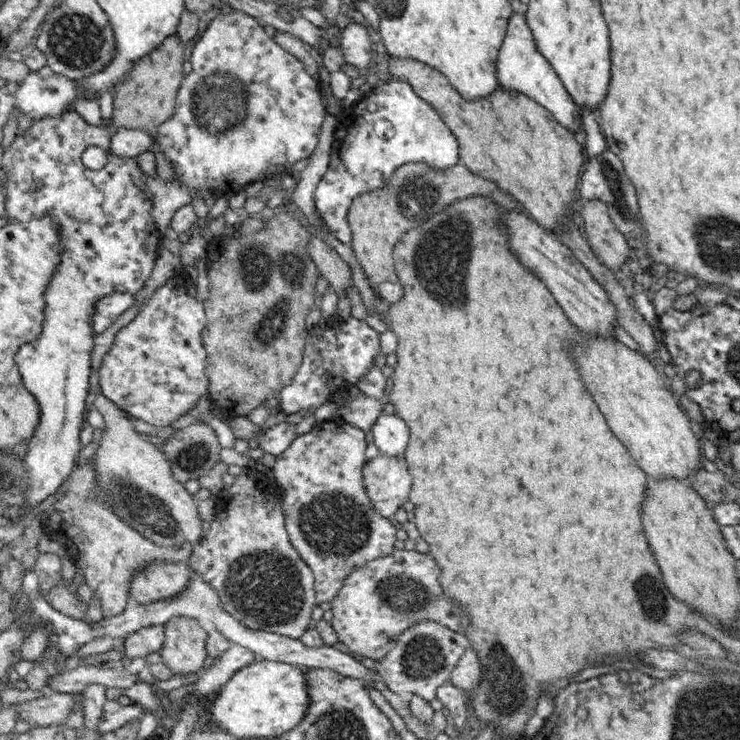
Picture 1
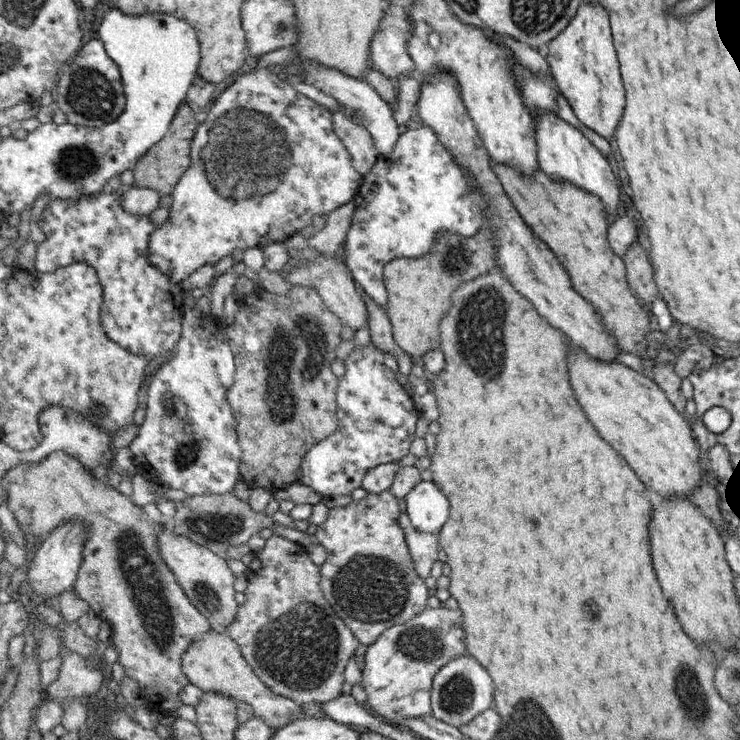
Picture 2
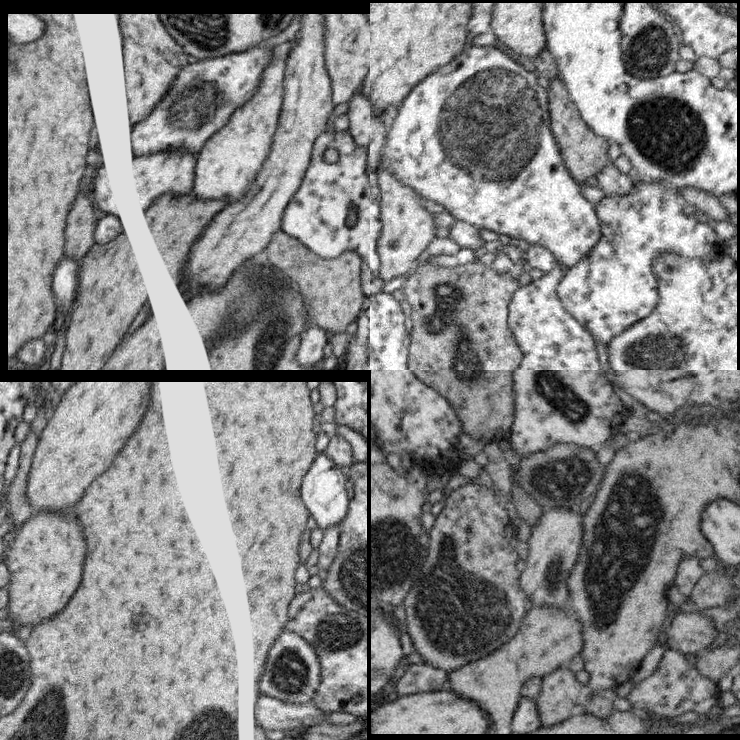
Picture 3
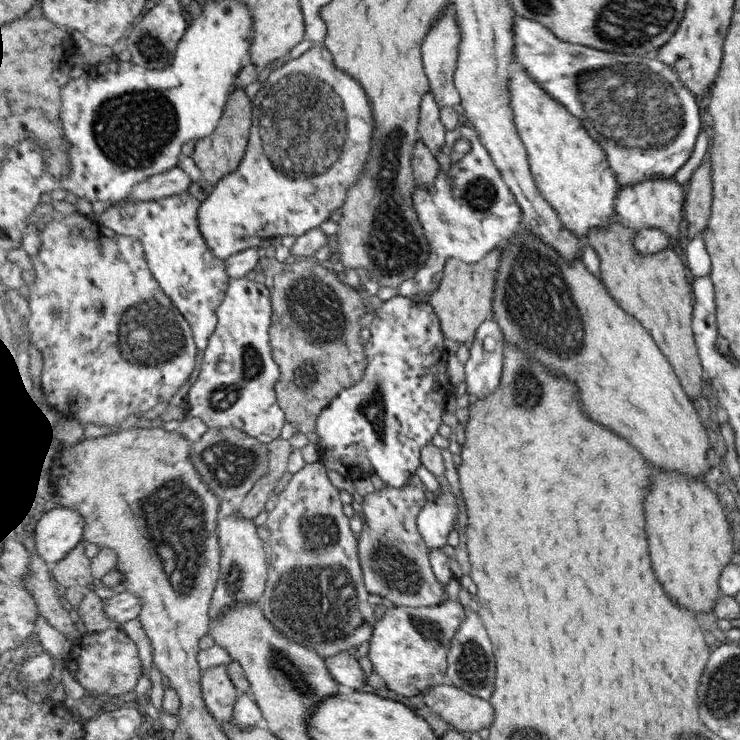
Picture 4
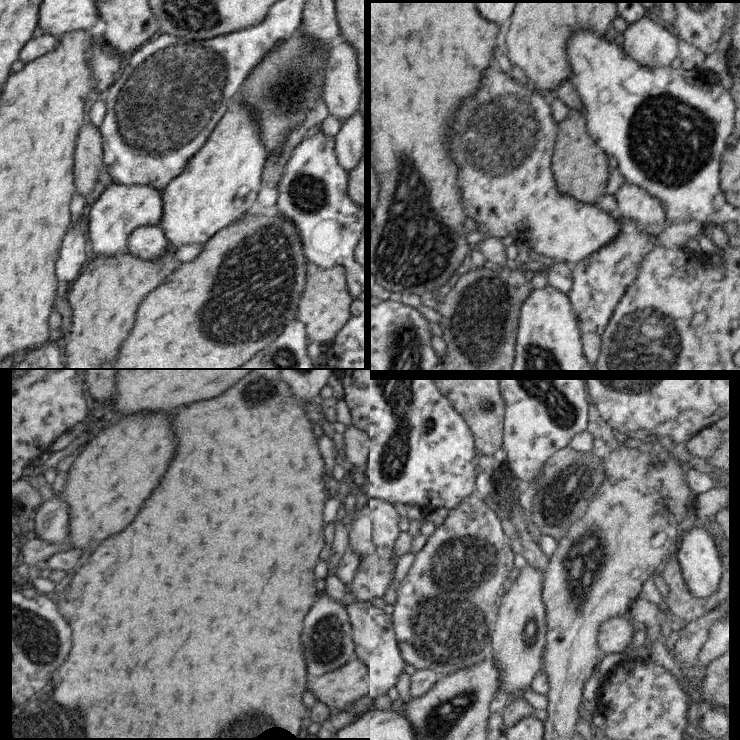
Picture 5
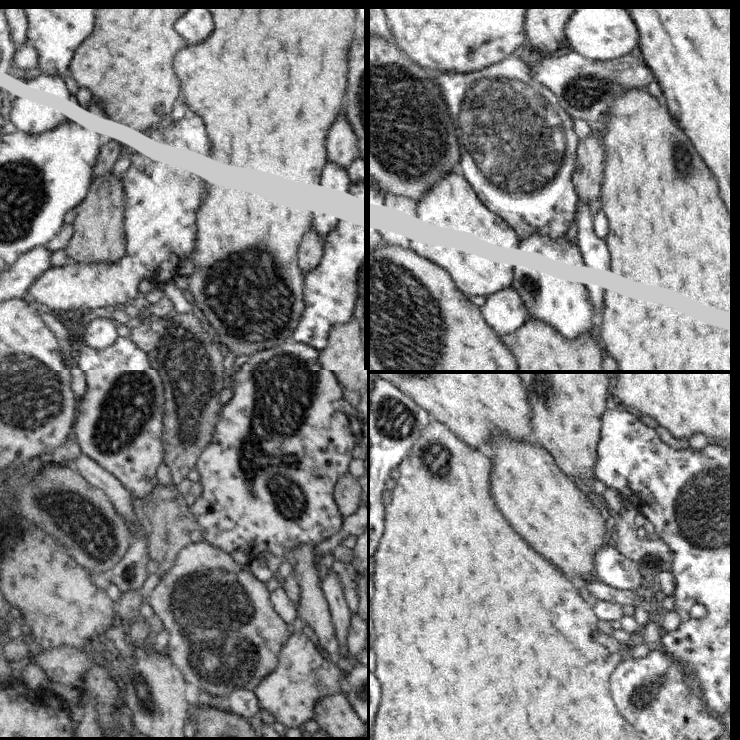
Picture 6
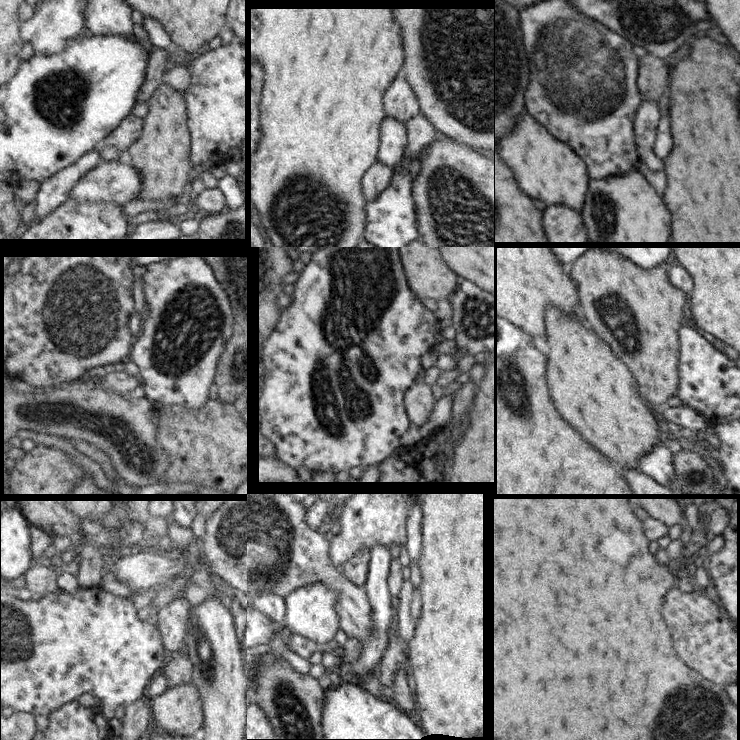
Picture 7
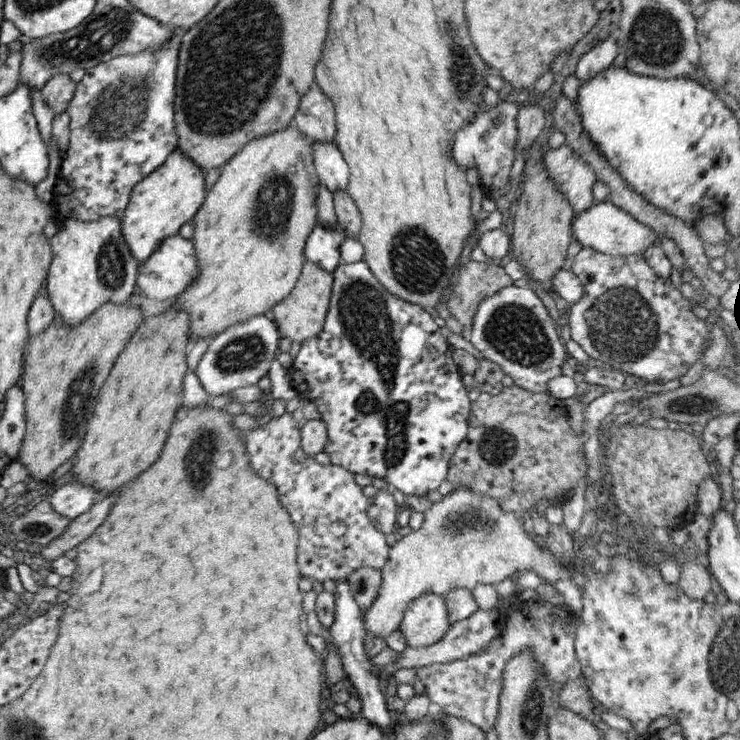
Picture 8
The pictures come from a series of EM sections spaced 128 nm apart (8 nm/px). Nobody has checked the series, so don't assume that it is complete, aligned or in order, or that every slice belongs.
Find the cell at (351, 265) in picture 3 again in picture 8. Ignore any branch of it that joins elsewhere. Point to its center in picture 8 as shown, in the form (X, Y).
(301, 314)

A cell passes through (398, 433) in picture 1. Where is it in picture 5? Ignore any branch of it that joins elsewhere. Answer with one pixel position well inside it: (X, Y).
(364, 531)

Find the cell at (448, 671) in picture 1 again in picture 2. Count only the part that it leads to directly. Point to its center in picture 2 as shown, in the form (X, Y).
(463, 689)

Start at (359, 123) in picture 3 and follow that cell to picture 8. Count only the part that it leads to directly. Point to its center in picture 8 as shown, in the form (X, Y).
(329, 169)

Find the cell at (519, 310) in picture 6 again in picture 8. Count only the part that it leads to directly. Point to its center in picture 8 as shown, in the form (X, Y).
(172, 265)

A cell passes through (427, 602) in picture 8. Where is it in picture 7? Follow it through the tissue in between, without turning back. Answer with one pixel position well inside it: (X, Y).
(313, 612)

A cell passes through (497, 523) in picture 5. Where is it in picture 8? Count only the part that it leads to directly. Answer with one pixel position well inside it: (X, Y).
(464, 538)

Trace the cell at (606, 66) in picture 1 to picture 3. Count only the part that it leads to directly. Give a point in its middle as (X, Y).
(149, 58)

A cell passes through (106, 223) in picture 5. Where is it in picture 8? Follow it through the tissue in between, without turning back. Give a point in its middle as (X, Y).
(87, 263)

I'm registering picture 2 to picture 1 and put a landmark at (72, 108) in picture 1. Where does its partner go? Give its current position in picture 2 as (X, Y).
(99, 163)

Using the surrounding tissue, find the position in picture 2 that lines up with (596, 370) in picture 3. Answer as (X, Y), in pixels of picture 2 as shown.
(154, 412)

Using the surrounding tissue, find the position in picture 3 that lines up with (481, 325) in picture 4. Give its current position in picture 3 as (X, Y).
(319, 317)

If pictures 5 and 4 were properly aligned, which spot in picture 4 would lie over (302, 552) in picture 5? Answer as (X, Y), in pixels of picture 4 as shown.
(486, 576)

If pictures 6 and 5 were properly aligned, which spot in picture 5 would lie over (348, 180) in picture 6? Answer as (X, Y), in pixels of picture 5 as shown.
(337, 151)

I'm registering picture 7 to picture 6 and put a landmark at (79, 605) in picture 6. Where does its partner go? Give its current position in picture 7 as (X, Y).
(136, 522)

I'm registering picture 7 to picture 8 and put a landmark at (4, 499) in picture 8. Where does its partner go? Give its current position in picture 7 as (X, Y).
(707, 439)

